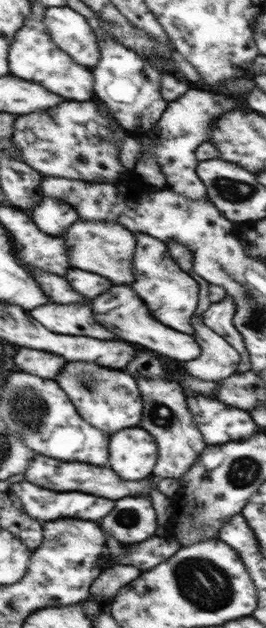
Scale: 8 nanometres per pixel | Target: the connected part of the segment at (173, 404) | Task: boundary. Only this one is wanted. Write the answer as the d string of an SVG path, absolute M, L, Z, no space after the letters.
M137 378L139 392L143 396L143 420L141 428L145 428L149 434L153 434L155 444L159 446L159 460L153 470L155 476L161 478L180 479L189 468L197 462L197 456L205 450L208 445L203 440L201 431L193 424L193 416L187 408L183 388L169 380L149 380L149 378Z

